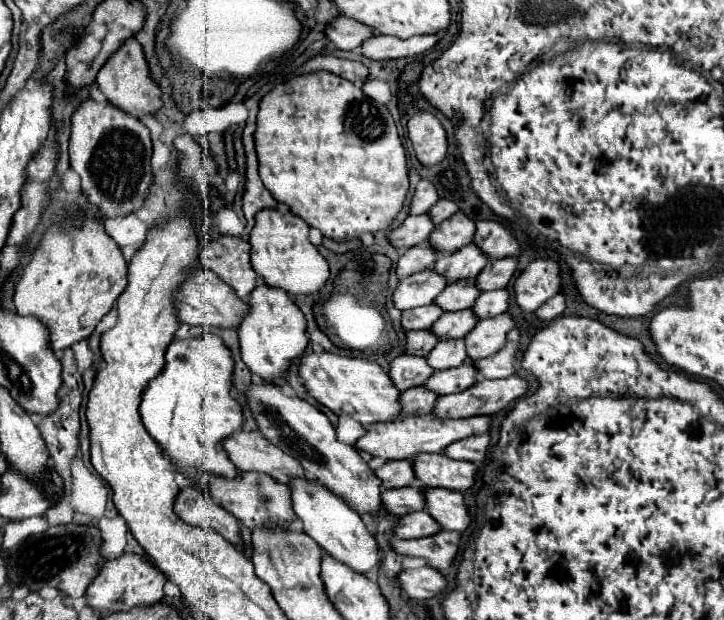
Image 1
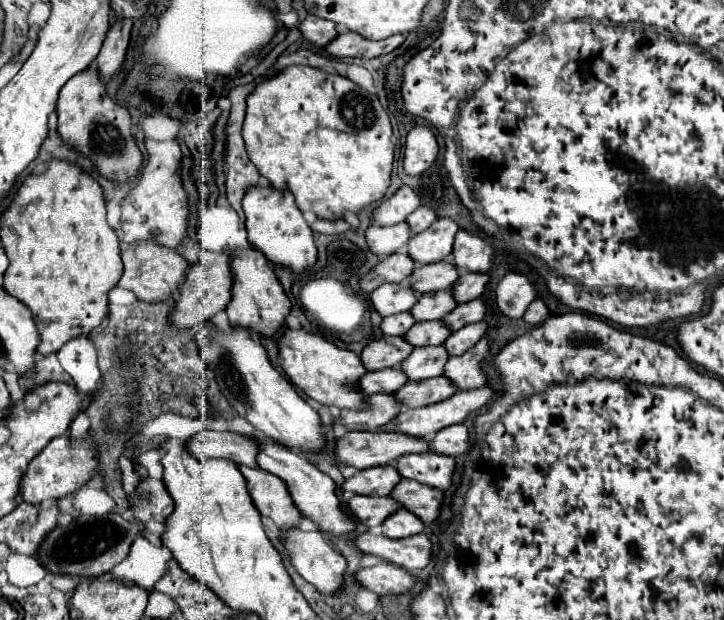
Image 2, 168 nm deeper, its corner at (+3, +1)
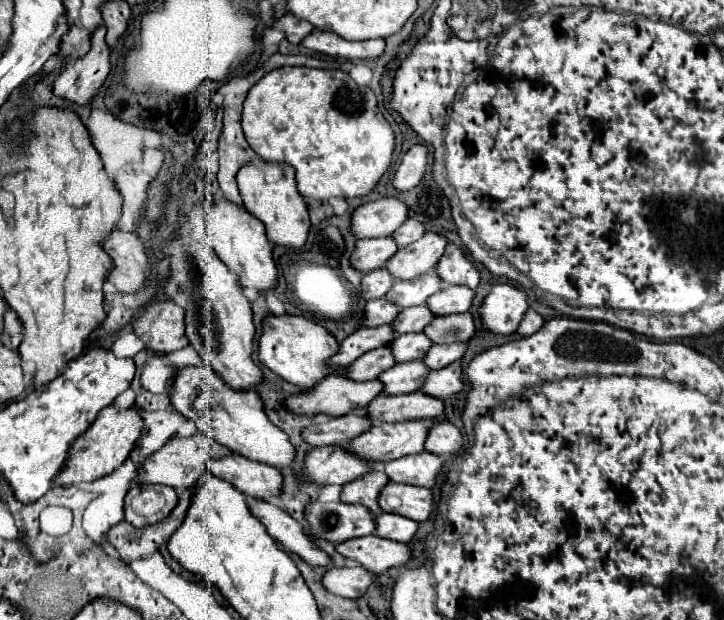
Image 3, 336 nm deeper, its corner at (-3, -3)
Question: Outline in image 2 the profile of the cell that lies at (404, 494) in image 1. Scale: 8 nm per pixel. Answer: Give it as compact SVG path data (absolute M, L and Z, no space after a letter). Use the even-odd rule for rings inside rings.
M353 496L349 502L349 510L363 522L367 528L379 526L397 506L391 496L389 498L373 498L373 496Z

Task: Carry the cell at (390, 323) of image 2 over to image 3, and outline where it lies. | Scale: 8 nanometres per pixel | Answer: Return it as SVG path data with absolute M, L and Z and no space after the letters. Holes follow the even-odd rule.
M383 324L377 328L361 328L353 334L349 334L343 342L339 352L331 358L335 366L349 366L355 358L365 354L367 350L379 348L379 346L389 346L395 340L395 330L391 324Z

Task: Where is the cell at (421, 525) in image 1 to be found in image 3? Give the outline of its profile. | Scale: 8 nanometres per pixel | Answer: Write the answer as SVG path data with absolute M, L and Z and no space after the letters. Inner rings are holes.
M381 514L375 518L375 524L377 524L377 530L375 534L381 536L381 538L387 538L389 540L395 540L395 542L401 542L407 544L413 540L419 524L409 520L409 518L403 518L403 516L395 516L395 514Z

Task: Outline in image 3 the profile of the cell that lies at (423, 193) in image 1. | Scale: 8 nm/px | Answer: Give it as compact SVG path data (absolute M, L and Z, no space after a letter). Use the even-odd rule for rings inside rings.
M381 198L367 202L353 212L353 234L357 238L391 236L409 218L409 208L399 198Z

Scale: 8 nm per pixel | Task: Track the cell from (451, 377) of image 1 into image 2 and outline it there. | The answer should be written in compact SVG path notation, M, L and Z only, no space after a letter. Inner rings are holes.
M445 376L421 380L421 382L407 382L401 390L393 392L395 400L407 408L421 408L435 402L443 402L457 392L457 386L447 382Z

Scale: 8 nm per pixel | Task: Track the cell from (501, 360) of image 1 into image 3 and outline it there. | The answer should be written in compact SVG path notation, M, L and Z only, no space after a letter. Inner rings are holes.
M453 362L447 368L433 370L427 376L427 382L423 384L423 392L431 394L435 398L449 398L451 394L457 394L465 388L463 382L463 362Z

